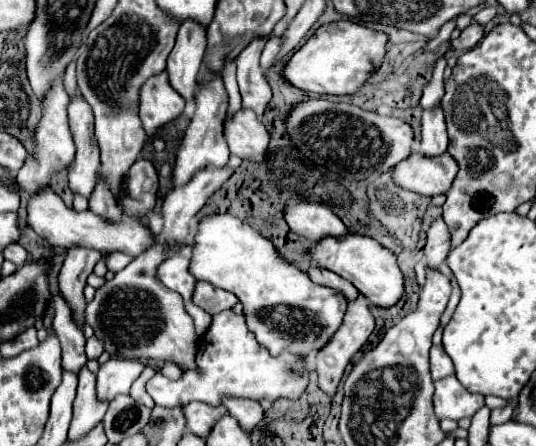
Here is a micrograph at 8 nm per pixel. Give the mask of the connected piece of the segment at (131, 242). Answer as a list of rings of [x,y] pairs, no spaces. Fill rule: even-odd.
[[[46,187],[46,189],[42,189],[42,193],[34,193],[34,197],[30,197],[28,209],[26,209],[26,221],[28,221],[28,227],[34,229],[42,239],[46,239],[48,243],[54,243],[54,245],[62,245],[62,247],[84,245],[84,247],[92,247],[98,251],[124,251],[124,253],[136,257],[146,247],[150,247],[154,241],[152,233],[138,219],[132,223],[116,225],[106,219],[100,219],[90,209],[78,213],[74,209],[68,209],[64,205],[64,201],[60,199],[60,195],[56,195],[50,187]]]

